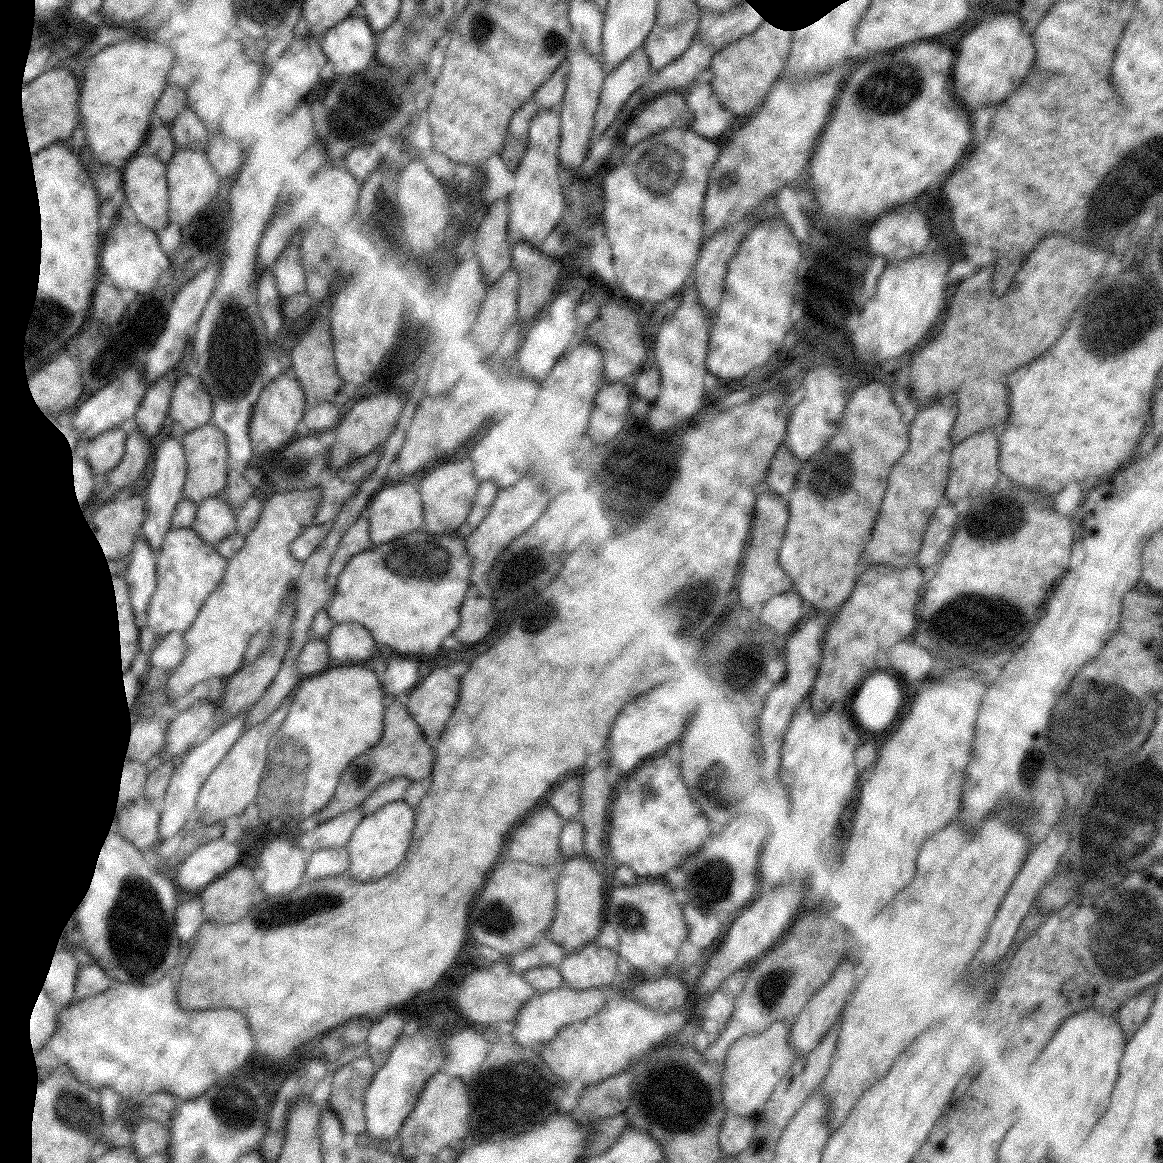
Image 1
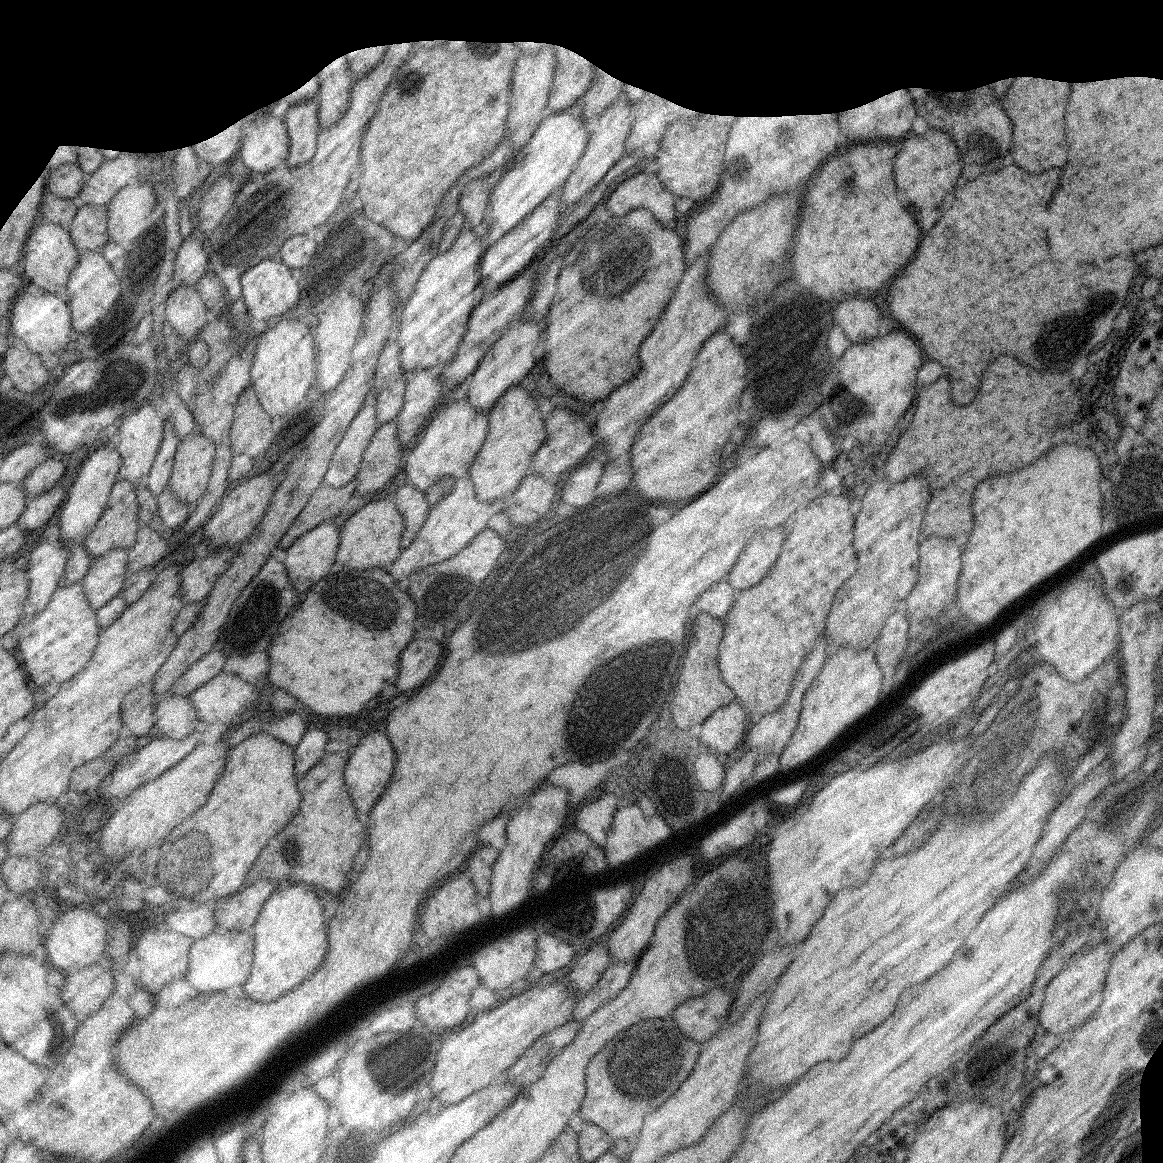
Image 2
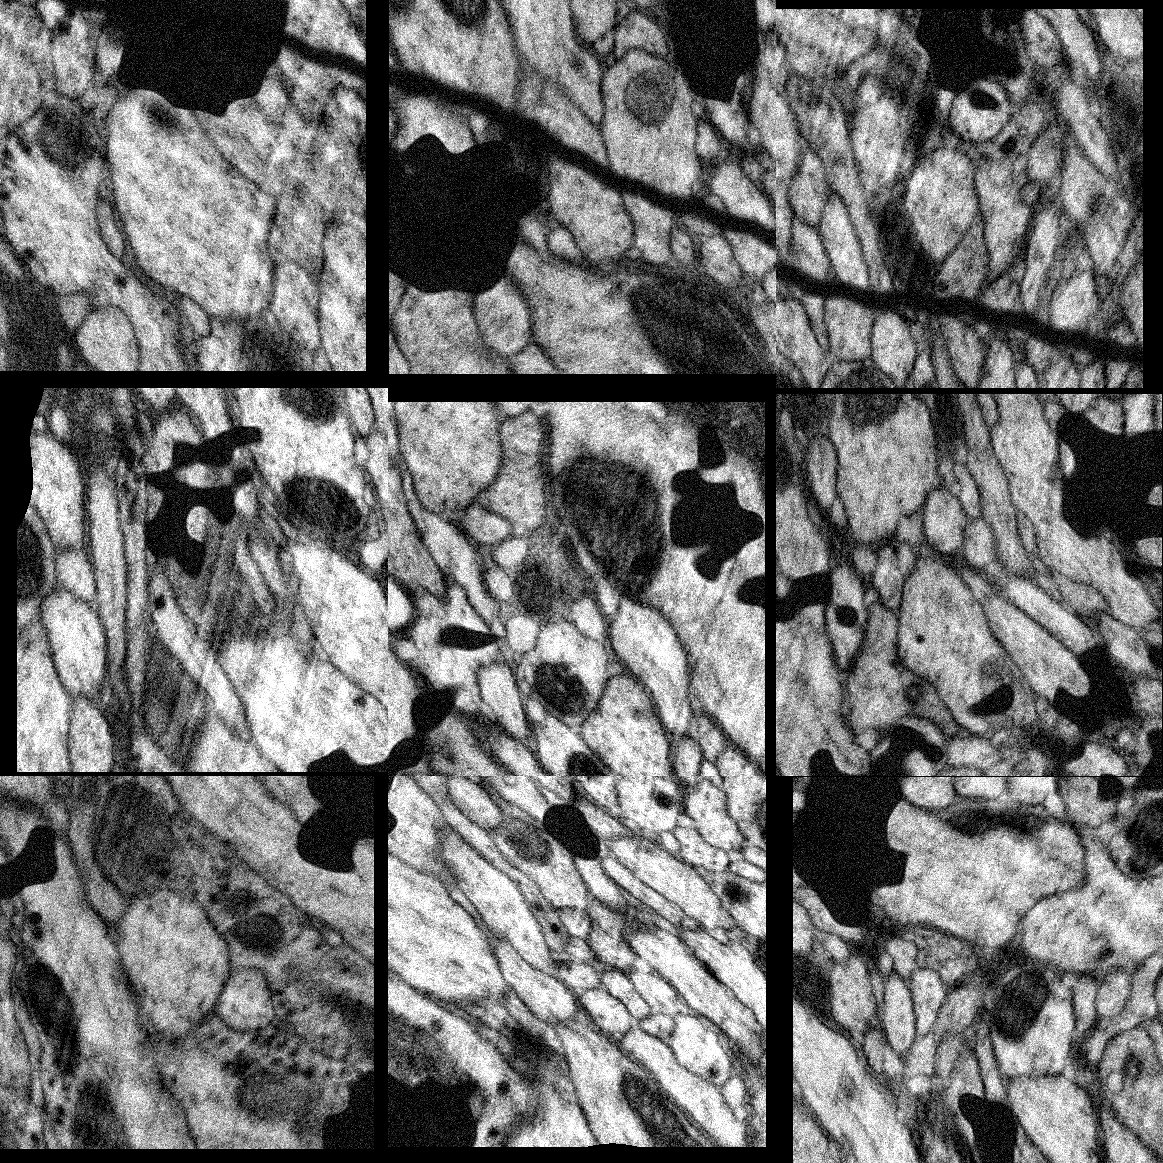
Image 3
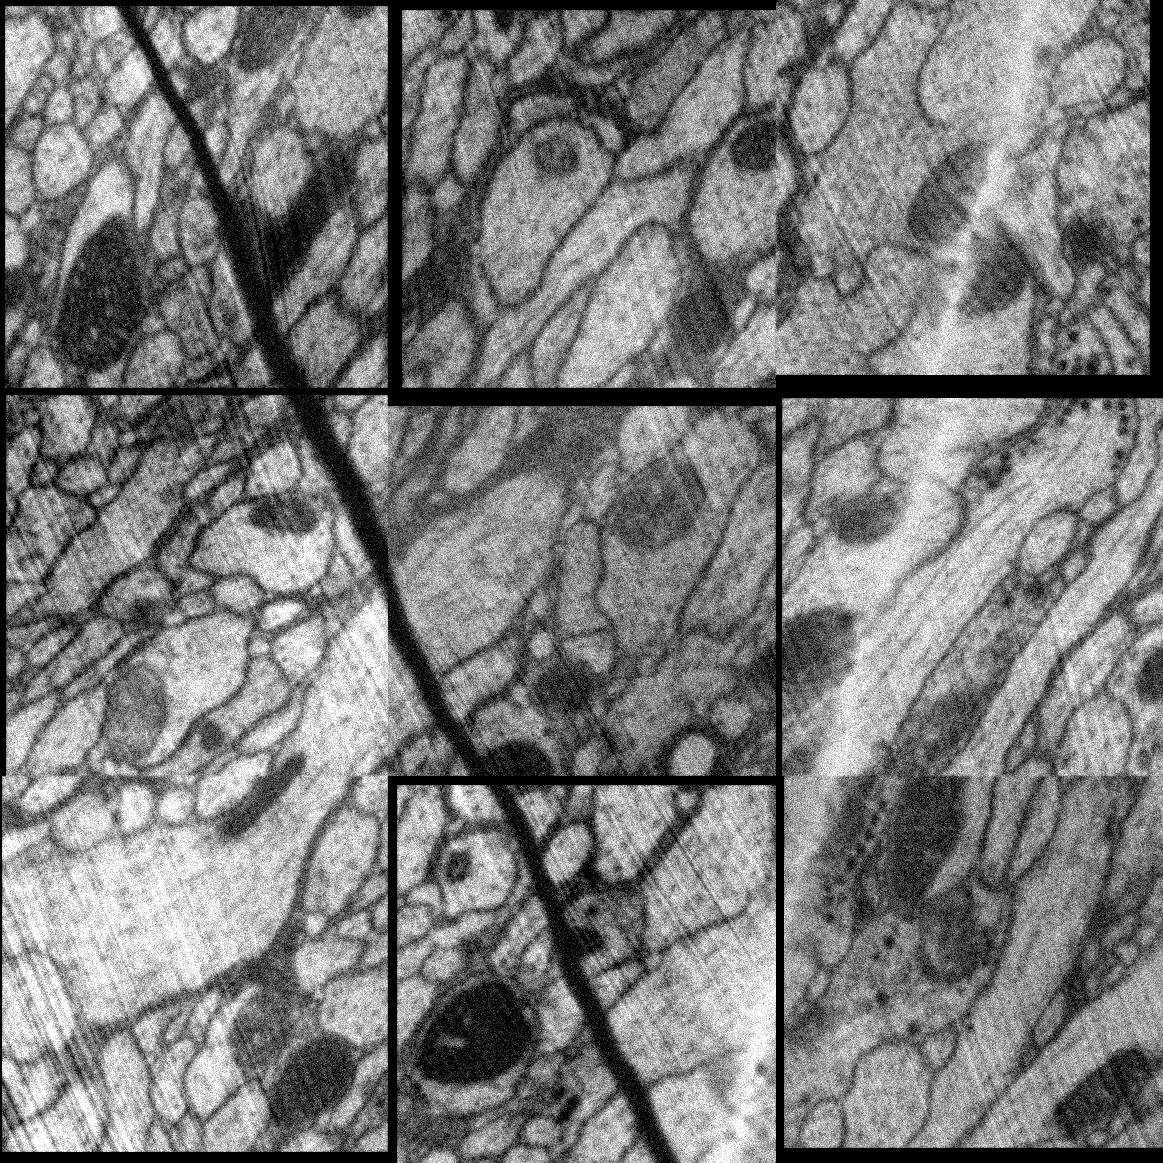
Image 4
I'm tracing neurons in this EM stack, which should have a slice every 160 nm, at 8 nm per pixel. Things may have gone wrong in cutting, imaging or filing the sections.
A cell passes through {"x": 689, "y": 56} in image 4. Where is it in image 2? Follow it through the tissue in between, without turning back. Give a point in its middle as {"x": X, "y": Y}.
{"x": 692, "y": 156}

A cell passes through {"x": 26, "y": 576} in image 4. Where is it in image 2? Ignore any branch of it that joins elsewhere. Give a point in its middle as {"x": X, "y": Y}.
{"x": 61, "y": 641}

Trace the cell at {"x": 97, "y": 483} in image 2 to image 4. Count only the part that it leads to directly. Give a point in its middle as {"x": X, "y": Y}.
{"x": 19, "y": 459}

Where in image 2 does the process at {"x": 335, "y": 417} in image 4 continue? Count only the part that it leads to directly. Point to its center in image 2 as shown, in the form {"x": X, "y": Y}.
{"x": 453, "y": 438}

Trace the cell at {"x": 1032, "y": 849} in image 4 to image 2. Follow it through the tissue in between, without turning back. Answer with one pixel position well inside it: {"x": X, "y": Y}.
{"x": 1076, "y": 992}

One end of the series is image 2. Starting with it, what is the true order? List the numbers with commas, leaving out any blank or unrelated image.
2, 3, 1, 4

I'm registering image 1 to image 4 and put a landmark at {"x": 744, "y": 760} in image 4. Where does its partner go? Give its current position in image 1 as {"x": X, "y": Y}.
{"x": 919, "y": 710}

